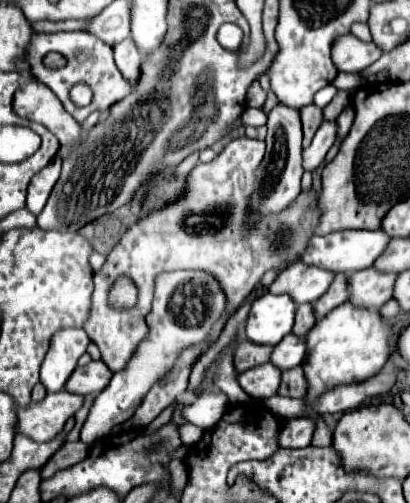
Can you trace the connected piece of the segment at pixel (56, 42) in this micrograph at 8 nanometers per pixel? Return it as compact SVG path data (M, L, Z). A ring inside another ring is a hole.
M56 32L56 34L38 34L38 46L36 46L36 36L34 36L34 44L32 44L32 50L28 52L28 56L26 56L26 60L30 62L30 66L32 66L32 74L40 80L40 82L44 82L58 98L60 98L60 102L64 104L64 108L78 120L78 122L84 122L86 120L86 116L92 112L92 110L108 110L114 102L118 102L118 100L122 100L128 92L130 92L130 80L128 78L124 78L122 76L122 72L116 68L116 64L114 64L114 56L112 56L112 48L110 46L106 46L106 42L100 42L100 38L98 36L94 36L94 34L90 34L90 32ZM48 52L58 52L58 54L62 54L64 58L66 58L66 64L64 66L60 66L60 68L48 68L46 64L44 64L44 56L48 54ZM78 82L88 82L90 86L92 86L92 90L94 90L94 100L92 100L92 104L90 106L84 106L84 108L80 108L80 106L76 106L72 100L70 100L70 88L74 86L74 84L78 84Z

